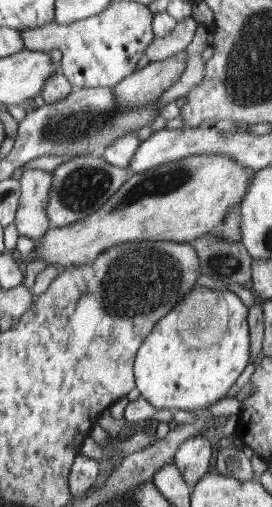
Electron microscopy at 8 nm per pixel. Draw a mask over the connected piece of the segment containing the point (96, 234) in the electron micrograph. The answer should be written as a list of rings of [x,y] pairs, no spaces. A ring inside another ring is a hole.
[[[224,153],[190,155],[146,172],[133,173],[129,180],[109,198],[109,201],[96,213],[90,214],[90,217],[74,225],[47,230],[42,239],[38,240],[40,243],[38,243],[37,260],[43,260],[47,265],[57,263],[61,265],[61,272],[69,266],[89,266],[102,251],[124,242],[192,243],[196,238],[210,234],[220,227],[228,210],[241,204],[242,198],[248,192],[248,182],[253,173],[252,169],[242,167],[242,163],[238,163],[236,159]]]

